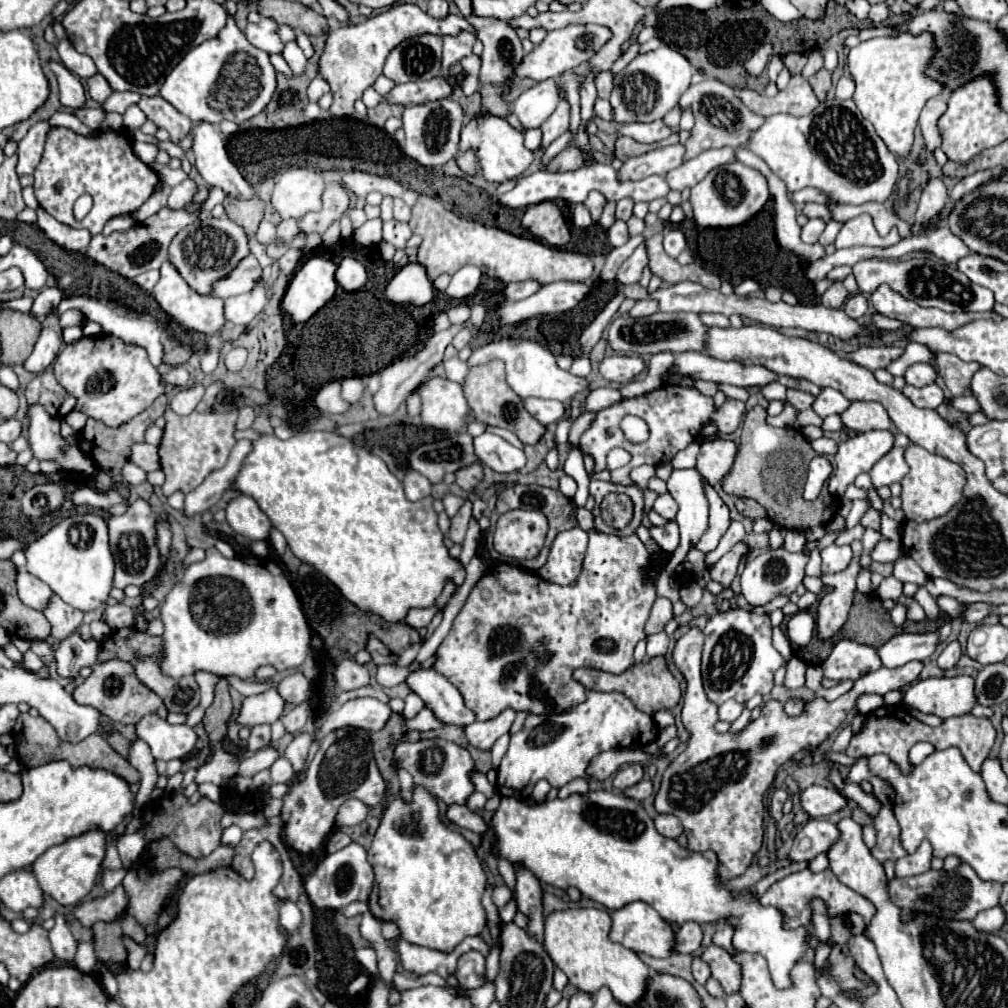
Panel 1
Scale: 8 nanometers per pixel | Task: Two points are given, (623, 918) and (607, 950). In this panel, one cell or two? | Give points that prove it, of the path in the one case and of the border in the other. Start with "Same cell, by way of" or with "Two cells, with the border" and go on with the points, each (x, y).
Two cells, with the border (610, 912), (612, 918), (610, 939), (640, 955)

